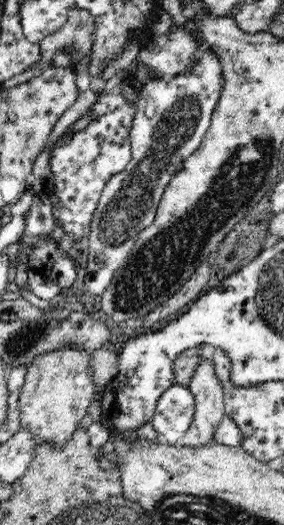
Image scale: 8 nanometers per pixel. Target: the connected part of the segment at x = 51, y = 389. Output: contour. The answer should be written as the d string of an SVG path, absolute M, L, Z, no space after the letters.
M74 342L55 349L41 354L29 366L19 397L20 424L37 436L37 444L48 440L63 446L80 426L79 422L87 414L87 408L98 390L92 377L94 352Z

